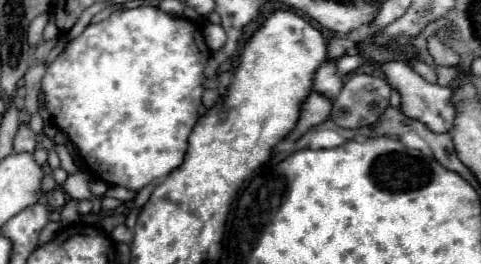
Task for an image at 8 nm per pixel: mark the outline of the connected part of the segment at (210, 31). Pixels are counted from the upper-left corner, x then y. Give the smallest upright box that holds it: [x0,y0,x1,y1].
[203,24,227,52]

